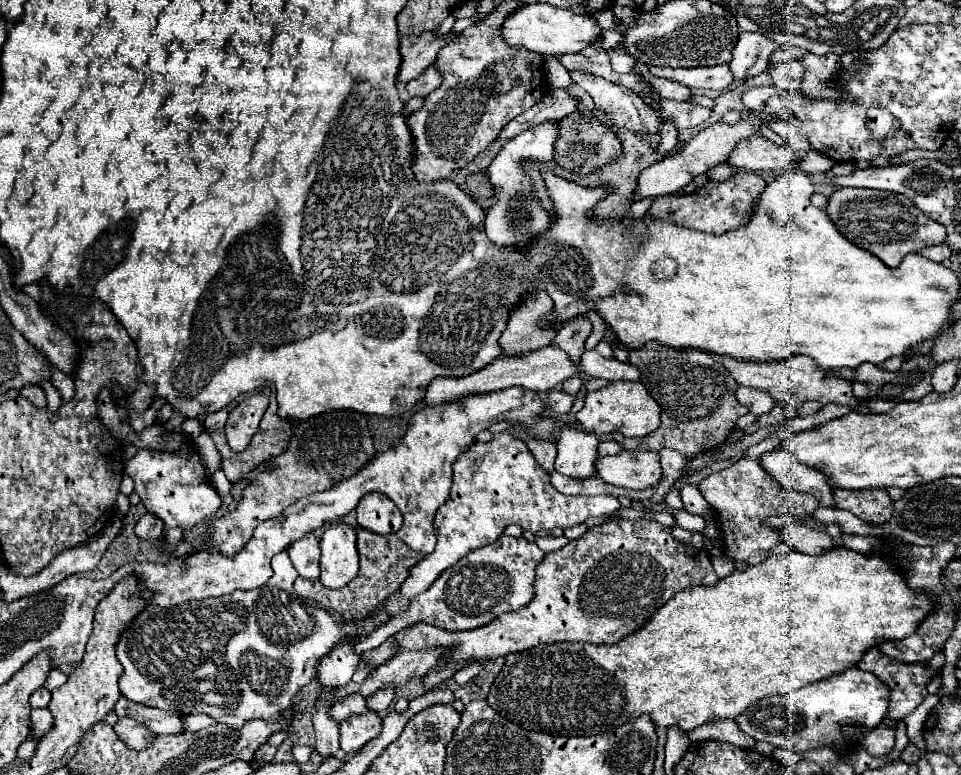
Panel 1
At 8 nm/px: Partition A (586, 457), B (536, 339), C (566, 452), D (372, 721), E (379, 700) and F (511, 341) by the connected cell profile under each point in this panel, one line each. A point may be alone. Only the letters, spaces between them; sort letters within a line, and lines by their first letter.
A C
B F
D
E

